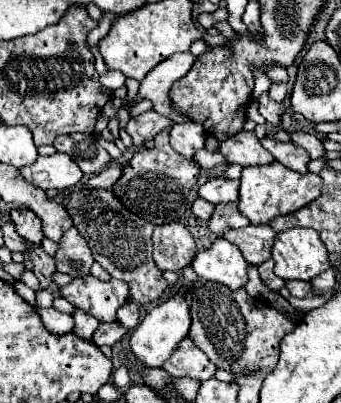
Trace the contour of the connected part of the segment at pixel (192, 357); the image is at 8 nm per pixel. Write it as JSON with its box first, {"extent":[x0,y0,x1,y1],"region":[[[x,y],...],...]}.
{"extent":[164,337,216,381],"region":[[[190,337],[176,347],[176,351],[170,355],[170,359],[164,363],[164,369],[172,377],[196,377],[200,381],[214,377],[216,367],[208,361],[208,357],[192,343]]]}

